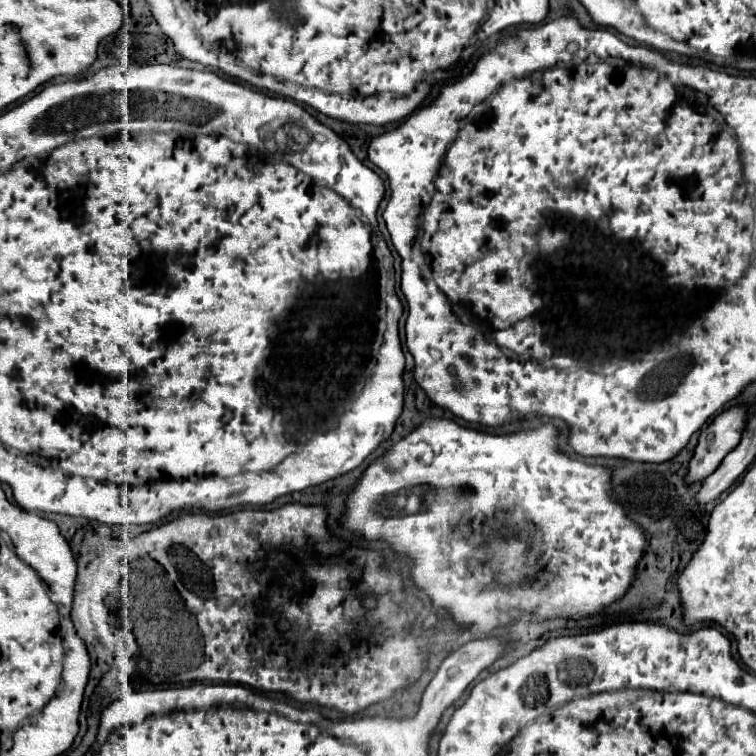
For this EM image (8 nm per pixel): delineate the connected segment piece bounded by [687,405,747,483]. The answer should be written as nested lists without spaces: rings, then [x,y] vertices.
[[[735,405],[719,413],[713,423],[699,435],[695,455],[689,465],[687,481],[701,481],[711,475],[723,457],[733,451],[747,423],[747,405]]]

